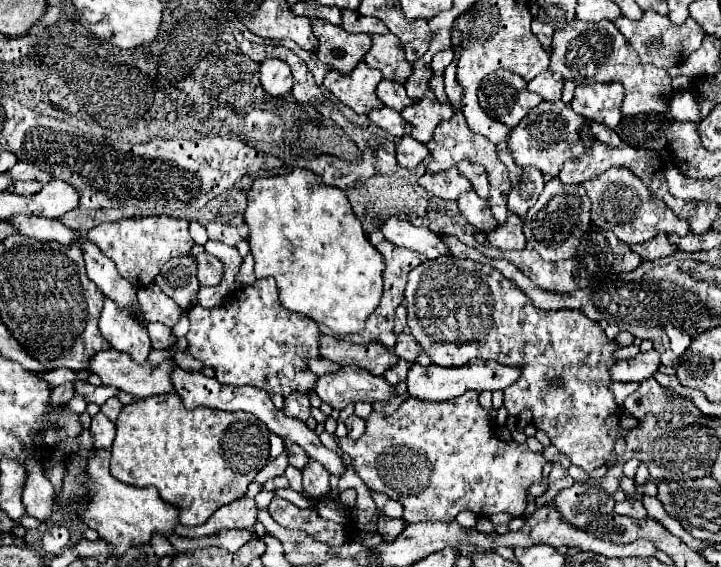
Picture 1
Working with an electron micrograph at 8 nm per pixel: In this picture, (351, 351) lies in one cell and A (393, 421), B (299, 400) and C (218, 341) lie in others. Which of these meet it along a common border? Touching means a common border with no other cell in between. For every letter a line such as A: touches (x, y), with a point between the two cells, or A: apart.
A: apart
B: apart
C: touches (318, 345)

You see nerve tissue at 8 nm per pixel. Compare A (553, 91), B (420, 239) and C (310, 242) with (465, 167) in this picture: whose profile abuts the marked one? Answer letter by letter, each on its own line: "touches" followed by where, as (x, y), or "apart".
A: apart
B: apart
C: apart

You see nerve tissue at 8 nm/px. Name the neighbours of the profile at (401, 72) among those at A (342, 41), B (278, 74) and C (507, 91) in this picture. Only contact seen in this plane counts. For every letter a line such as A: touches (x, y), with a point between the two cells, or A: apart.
A: touches (369, 48)
B: apart
C: apart

